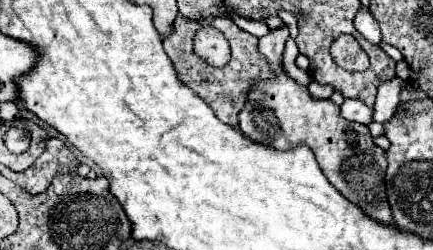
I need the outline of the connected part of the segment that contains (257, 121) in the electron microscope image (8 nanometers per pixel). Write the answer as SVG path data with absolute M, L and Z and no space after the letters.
M288 25L278 29L270 29L268 35L260 37L260 53L268 57L274 69L274 77L256 83L248 95L248 105L240 111L240 131L256 143L270 145L272 149L294 149L296 145L306 145L316 155L320 169L328 177L328 181L364 215L382 223L394 225L390 205L386 201L384 173L386 173L386 157L384 151L374 145L372 135L366 125L350 123L340 117L340 107L336 107L330 99L312 99L308 89L294 83L282 69L282 51L284 43L290 36Z

